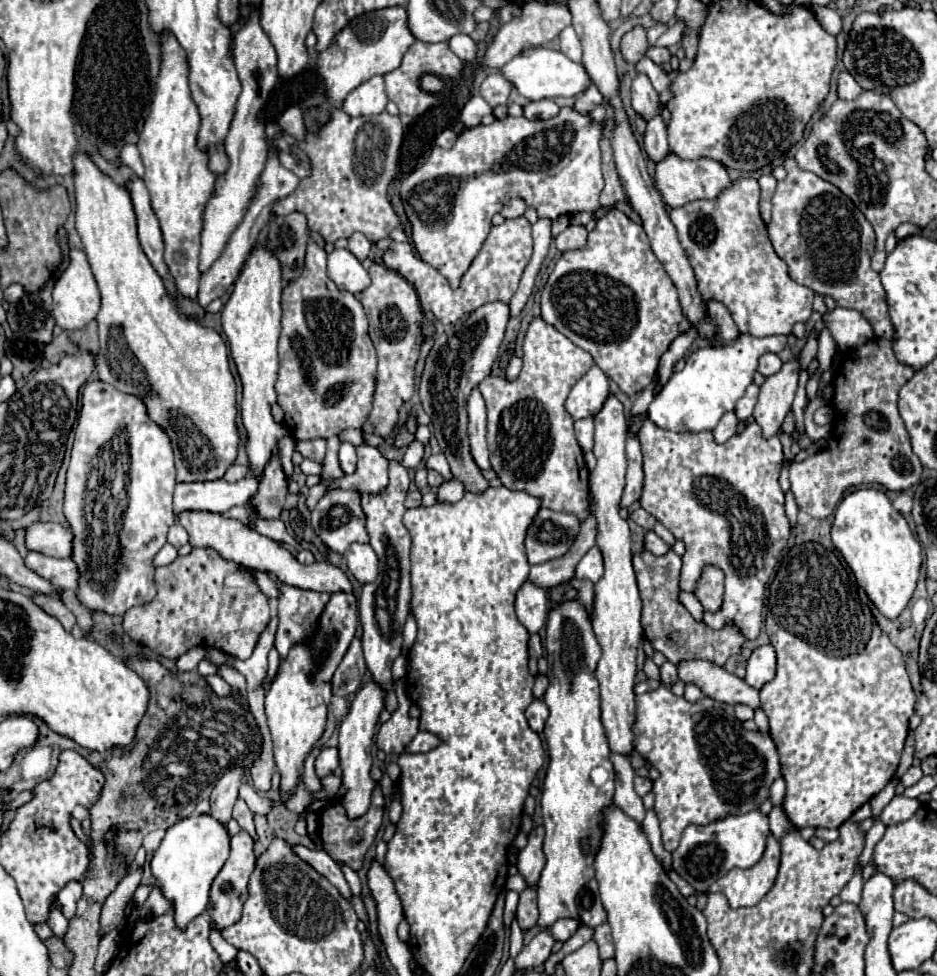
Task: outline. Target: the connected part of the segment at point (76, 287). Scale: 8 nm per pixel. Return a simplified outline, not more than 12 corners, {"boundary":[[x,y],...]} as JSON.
{"boundary":[[86,253],[54,283],[52,315],[62,329],[82,329],[100,311]]}

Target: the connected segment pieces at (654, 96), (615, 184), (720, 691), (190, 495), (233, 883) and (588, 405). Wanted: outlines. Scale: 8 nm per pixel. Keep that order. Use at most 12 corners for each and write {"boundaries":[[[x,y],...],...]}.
{"boundaries":[[[644,73],[632,81],[632,107],[644,119],[658,113],[658,93]],[[600,141],[606,187],[600,195],[602,207],[624,201],[610,141]],[[682,661],[678,675],[720,703],[760,707],[744,679],[710,661]],[[258,481],[178,483],[174,515],[246,505]],[[246,831],[230,837],[230,857],[210,891],[218,929],[242,915],[256,861]],[[596,365],[572,387],[572,419],[594,417],[608,395],[608,377]]]}

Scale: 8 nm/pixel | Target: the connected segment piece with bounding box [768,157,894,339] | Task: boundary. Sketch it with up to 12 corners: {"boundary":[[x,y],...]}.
{"boundary":[[784,159],[768,235],[790,277],[892,339],[874,231]]}

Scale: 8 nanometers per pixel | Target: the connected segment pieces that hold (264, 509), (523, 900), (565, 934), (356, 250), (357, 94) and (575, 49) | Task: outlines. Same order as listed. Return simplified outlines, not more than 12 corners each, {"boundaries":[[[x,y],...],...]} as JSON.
{"boundaries":[[[280,457],[264,471],[254,503],[260,517],[280,517],[288,481]],[[524,889],[516,911],[522,931],[536,927],[536,891]],[[558,919],[550,931],[556,941],[570,939],[576,929],[576,919]],[[362,233],[348,239],[348,251],[358,261],[370,255],[372,243]],[[372,77],[344,101],[352,117],[386,109],[384,77]],[[572,27],[560,33],[560,51],[582,61],[582,45]]]}

